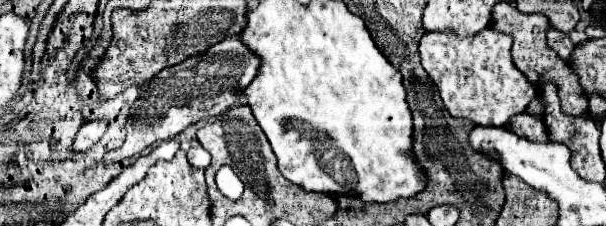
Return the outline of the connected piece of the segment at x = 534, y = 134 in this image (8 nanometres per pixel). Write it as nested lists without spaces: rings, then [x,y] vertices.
[[[523,111],[515,117],[511,117],[511,121],[505,125],[505,129],[509,129],[511,133],[515,133],[517,137],[529,139],[529,141],[537,141],[537,143],[549,143],[549,129],[543,121],[543,117],[533,115],[529,111]]]

